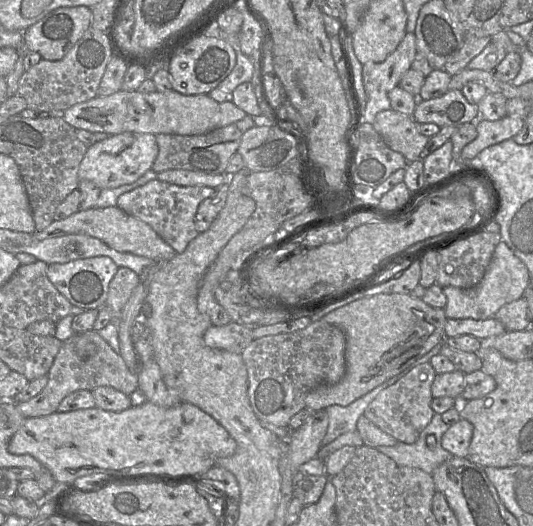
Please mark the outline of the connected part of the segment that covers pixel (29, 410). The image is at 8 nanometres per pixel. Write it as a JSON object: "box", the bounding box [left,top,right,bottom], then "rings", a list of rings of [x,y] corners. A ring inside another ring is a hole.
{"box":[16,330,138,418],"rings":[[[90,330],[82,334],[74,334],[71,338],[62,342],[60,350],[47,374],[48,383],[35,397],[28,401],[16,403],[18,411],[25,418],[47,416],[57,411],[61,401],[69,394],[78,390],[90,390],[100,386],[113,387],[126,395],[131,395],[138,388],[138,371],[130,369],[120,354],[99,335],[98,331]],[[83,335],[96,346],[93,355],[81,358],[76,350],[76,337]]]}

